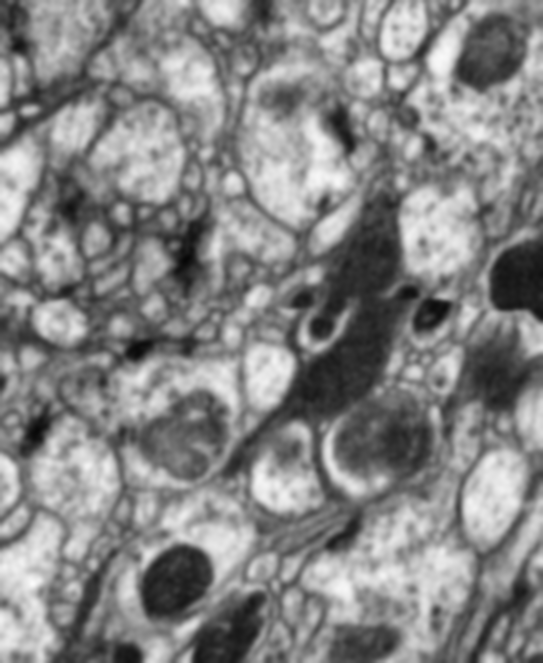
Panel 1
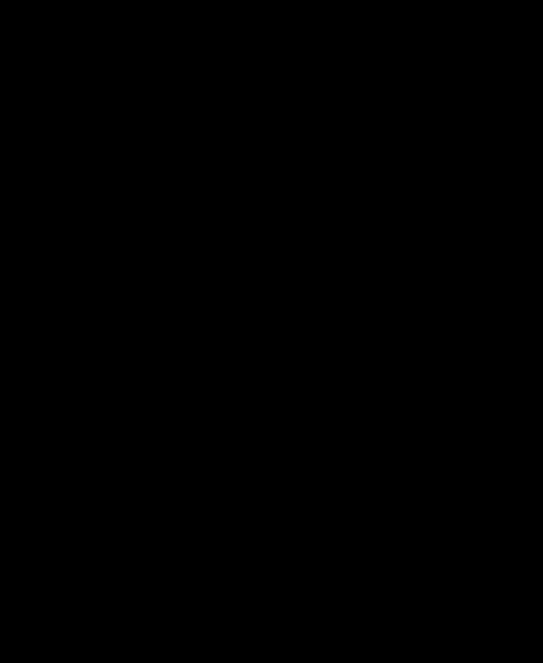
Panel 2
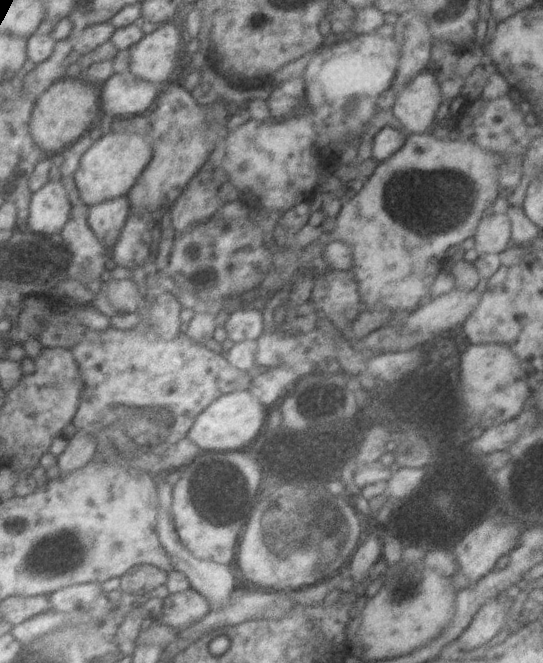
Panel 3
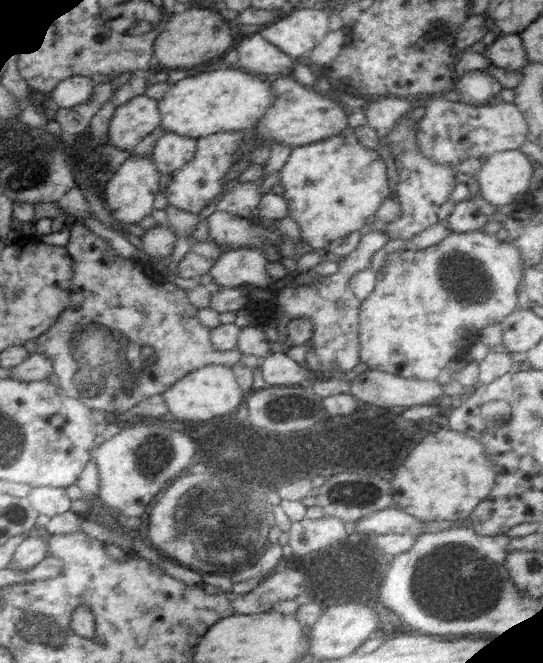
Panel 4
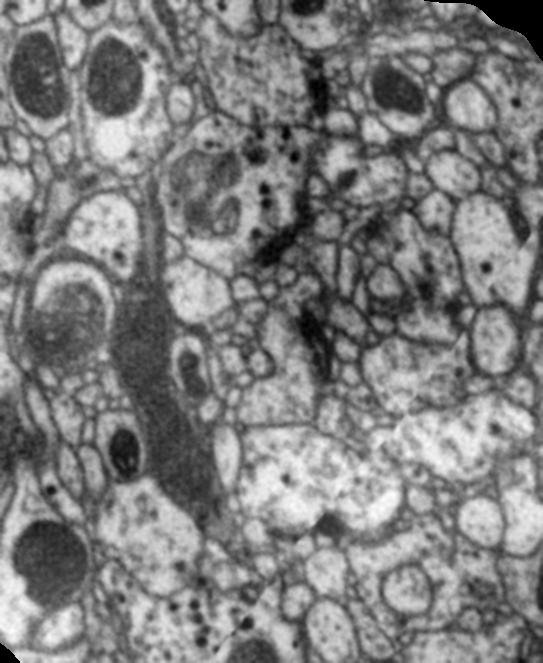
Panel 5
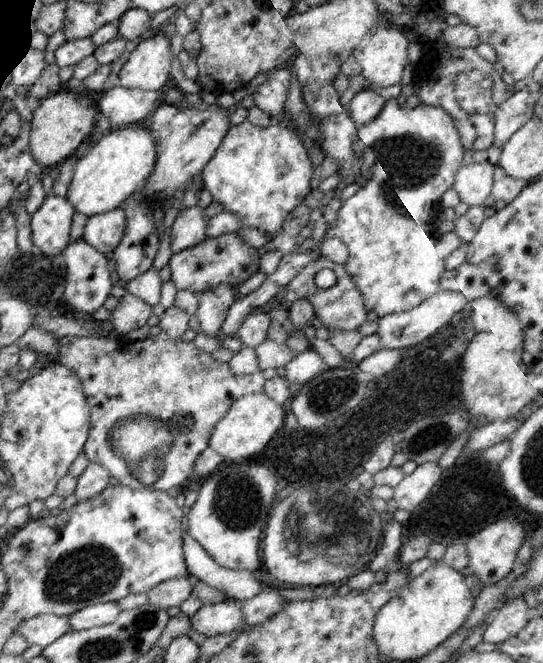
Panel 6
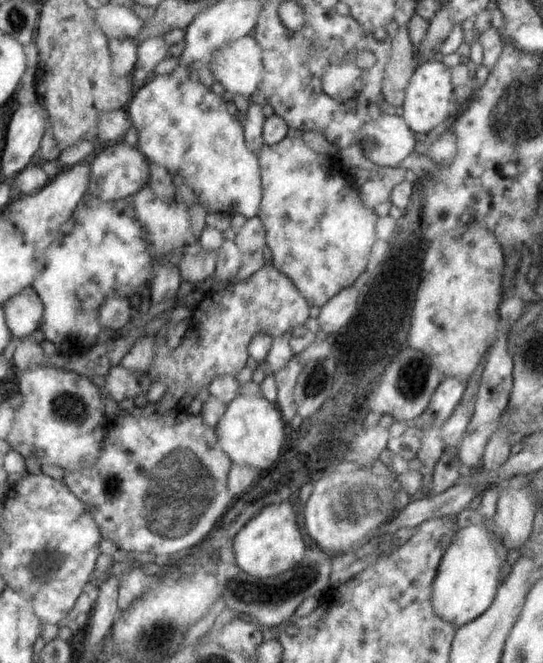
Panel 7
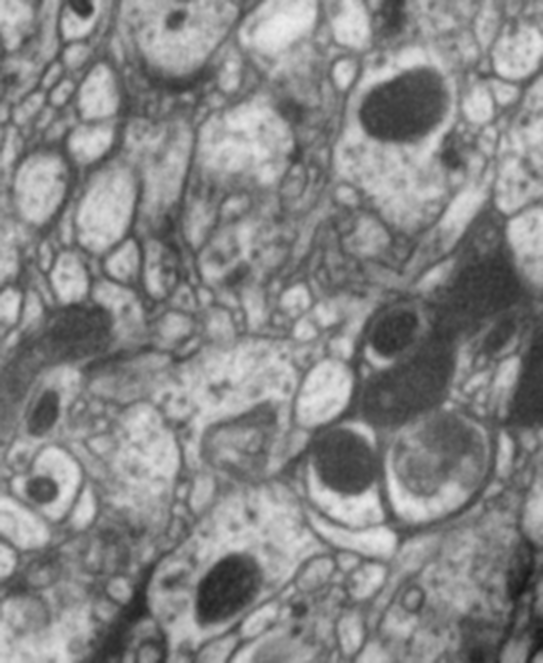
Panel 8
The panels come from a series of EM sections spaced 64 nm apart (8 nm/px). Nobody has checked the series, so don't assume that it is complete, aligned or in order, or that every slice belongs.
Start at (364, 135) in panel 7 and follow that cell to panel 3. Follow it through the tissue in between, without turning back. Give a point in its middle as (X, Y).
(492, 234)

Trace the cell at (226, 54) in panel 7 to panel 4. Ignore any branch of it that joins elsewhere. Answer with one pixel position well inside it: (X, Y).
(504, 174)

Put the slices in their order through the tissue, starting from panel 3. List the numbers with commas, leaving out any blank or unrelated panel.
3, 8, 6, 4, 1, 5, 7

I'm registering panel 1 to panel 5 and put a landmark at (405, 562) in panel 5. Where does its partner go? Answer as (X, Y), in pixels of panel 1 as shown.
(300, 26)

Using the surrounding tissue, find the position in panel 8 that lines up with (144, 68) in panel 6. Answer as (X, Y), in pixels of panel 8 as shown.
(98, 96)

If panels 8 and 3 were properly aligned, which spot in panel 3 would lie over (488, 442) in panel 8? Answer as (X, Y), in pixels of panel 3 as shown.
(356, 538)

